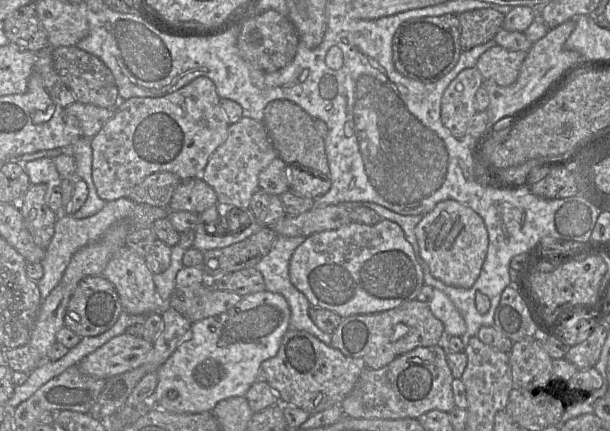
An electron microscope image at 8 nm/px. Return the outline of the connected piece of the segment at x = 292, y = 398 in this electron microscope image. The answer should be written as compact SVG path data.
M289 328L278 353L265 360L261 367L280 401L313 414L340 404L355 386L366 364L362 358L346 356L304 330Z

